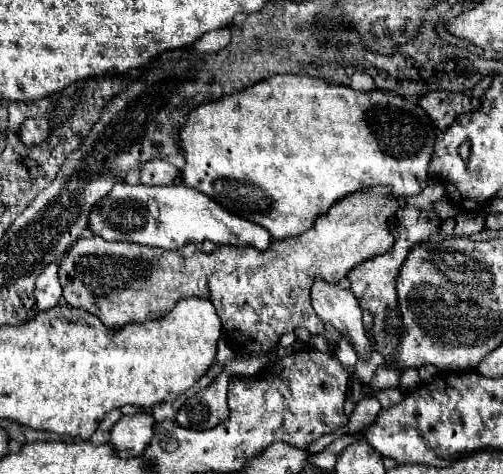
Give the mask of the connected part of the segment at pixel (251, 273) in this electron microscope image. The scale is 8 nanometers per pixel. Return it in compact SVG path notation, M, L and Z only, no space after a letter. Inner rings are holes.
M372 186L352 196L338 200L326 214L322 214L314 226L302 232L298 238L272 240L266 250L254 250L252 246L218 246L206 254L196 244L186 244L180 250L168 252L162 248L146 248L126 242L106 242L104 238L78 238L68 254L58 264L58 278L62 282L62 298L72 308L82 308L102 320L110 328L122 328L130 322L146 322L166 316L174 304L186 296L208 298L228 332L228 342L240 356L260 356L274 348L282 334L294 328L306 328L310 334L322 334L324 324L314 314L310 304L310 284L316 276L328 282L344 278L356 262L384 254L394 242L394 214L400 210L400 202L390 198L386 186Z

